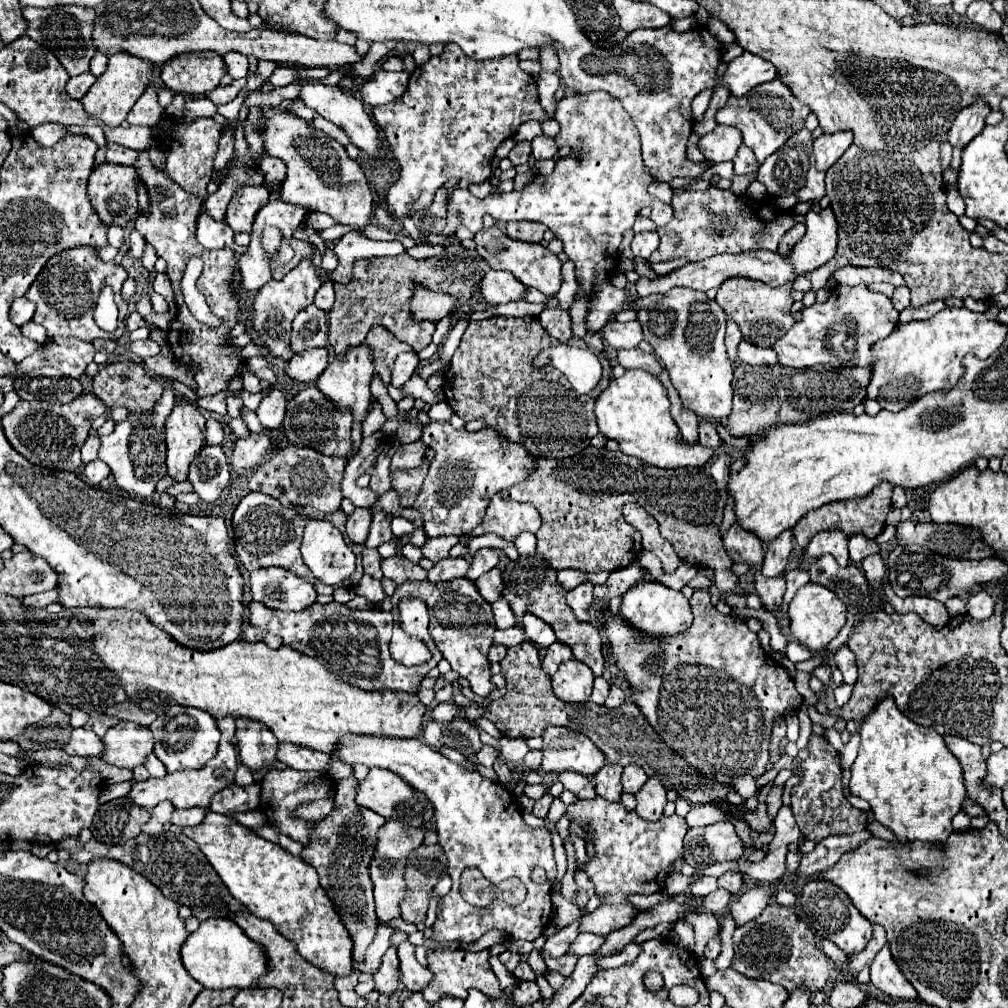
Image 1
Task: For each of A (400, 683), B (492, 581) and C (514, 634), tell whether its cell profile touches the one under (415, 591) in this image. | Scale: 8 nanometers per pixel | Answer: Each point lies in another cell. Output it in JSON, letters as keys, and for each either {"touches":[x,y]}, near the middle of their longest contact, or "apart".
{"A":{"touches":[428,624]},"B":{"touches":[479,593]},"C":{"touches":[492,636]}}

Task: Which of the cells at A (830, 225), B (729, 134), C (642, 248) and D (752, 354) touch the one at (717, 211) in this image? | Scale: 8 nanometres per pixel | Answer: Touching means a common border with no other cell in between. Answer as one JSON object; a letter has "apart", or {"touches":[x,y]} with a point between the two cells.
{"A":{"touches":[734,253]},"B":"apart","C":{"touches":[658,245]},"D":"apart"}

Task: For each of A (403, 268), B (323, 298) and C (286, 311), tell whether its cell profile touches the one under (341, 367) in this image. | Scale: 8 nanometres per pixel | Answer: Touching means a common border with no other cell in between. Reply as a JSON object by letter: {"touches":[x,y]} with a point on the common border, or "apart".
{"A":{"touches":[347,349]},"B":"apart","C":"apart"}

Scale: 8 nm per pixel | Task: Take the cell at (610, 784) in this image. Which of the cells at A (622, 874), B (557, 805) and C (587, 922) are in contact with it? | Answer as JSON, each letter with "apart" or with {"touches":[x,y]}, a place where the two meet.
{"A":{"touches":[607,799]},"B":"apart","C":"apart"}

